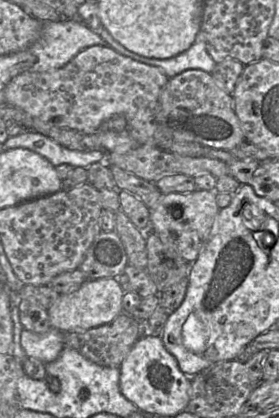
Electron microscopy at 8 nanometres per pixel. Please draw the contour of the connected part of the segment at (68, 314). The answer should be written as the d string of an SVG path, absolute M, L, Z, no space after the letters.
M116 278L88 279L77 291L60 294L47 310L51 327L62 332L81 332L109 323L123 312L123 294Z

